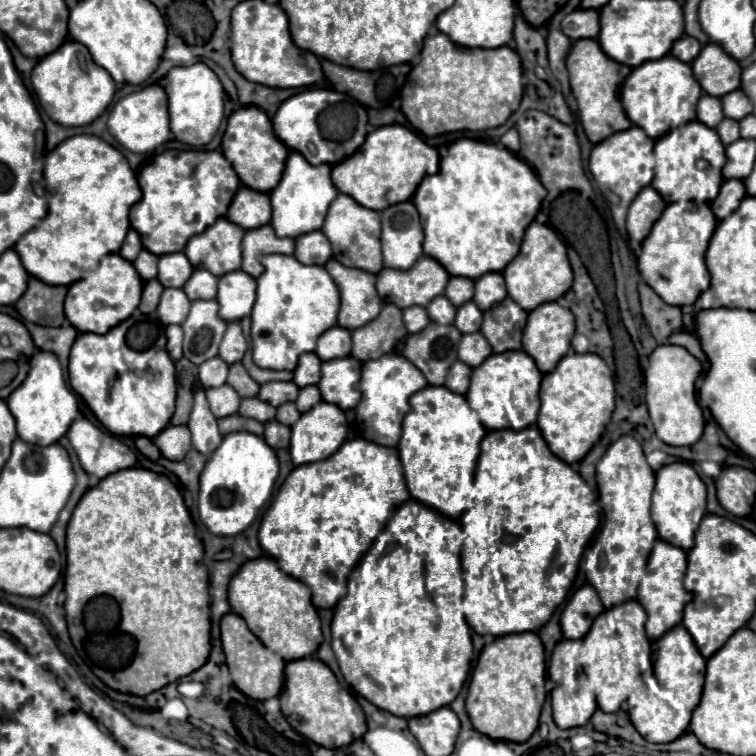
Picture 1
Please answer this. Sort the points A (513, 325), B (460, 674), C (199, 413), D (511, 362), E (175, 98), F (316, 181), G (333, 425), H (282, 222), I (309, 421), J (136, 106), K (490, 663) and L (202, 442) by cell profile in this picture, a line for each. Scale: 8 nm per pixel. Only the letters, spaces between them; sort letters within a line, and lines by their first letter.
A
B
C L
D
E
F H
G I
J
K

